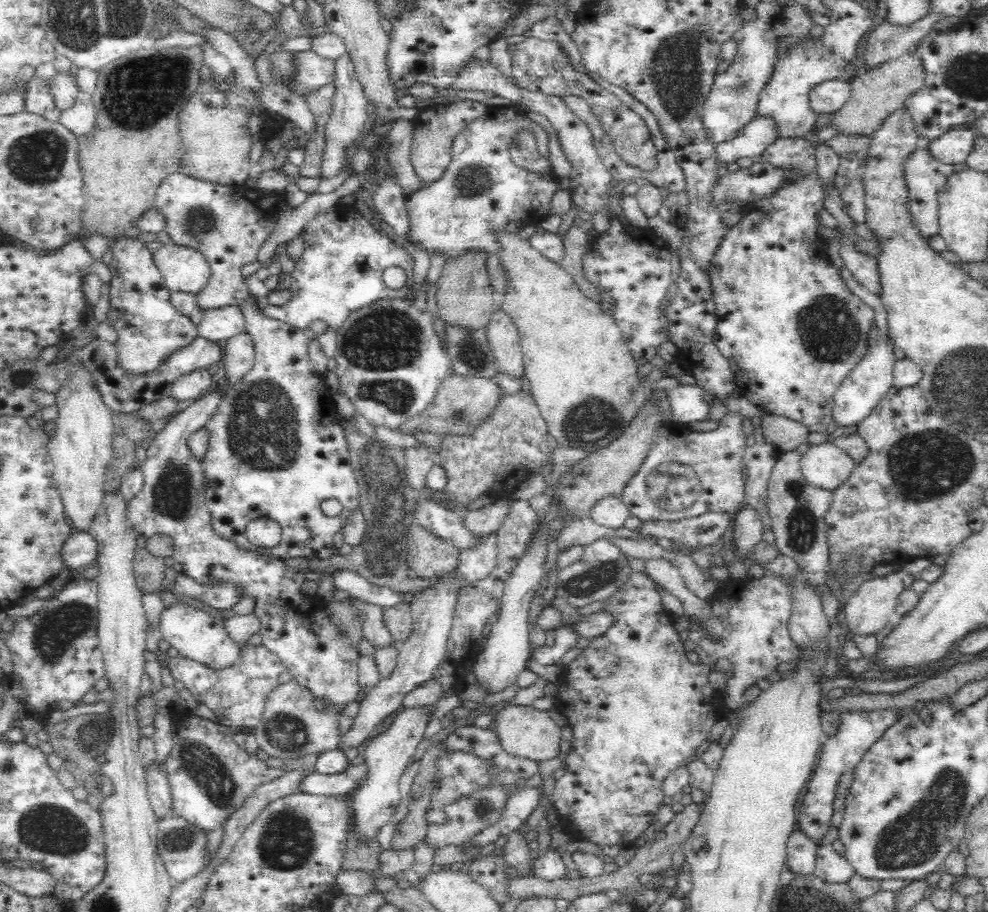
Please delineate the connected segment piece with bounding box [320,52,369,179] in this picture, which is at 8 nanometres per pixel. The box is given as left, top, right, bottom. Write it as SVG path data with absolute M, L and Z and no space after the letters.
M347 52L335 60L335 72L336 78L333 84L336 86L336 94L334 94L332 112L324 132L326 150L321 162L321 179L336 176L345 168L347 147L363 132L364 124L368 120L366 105L369 101L357 80L354 63Z

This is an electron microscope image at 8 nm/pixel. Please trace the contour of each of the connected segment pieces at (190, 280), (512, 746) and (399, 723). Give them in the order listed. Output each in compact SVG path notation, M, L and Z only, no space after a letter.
M171 240L152 252L152 259L154 259L154 264L162 273L165 285L170 291L198 294L206 286L208 278L210 278L210 267L206 264L206 259L203 258L202 253L192 248L176 245Z
M508 705L495 715L494 731L501 740L502 748L516 756L530 760L550 760L560 753L560 726L552 720L548 711L540 711L532 705Z
M428 706L403 708L396 714L396 718L392 720L386 732L369 740L364 751L364 760L369 766L366 780L349 798L351 807L354 809L356 829L360 835L376 838L379 829L390 823L400 804L399 779L403 770L411 762L416 746L424 736L430 716L432 716L432 710Z

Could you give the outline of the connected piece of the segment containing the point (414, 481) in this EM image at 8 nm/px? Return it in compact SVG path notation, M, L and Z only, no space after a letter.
M420 443L419 447L404 450L404 481L418 492L426 487L426 475L437 462L438 452L433 447Z

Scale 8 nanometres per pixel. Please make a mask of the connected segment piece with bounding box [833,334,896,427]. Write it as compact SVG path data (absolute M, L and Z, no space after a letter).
M880 334L871 344L869 350L858 361L858 364L848 373L833 396L833 420L837 426L857 425L864 420L882 397L893 386L894 340L886 334Z

